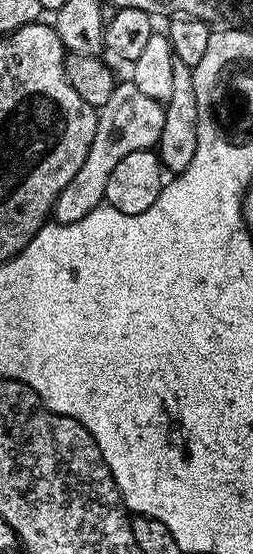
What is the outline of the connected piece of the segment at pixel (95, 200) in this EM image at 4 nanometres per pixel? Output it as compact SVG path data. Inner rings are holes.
M133 81L119 82L115 86L112 97L98 111L96 137L92 141L92 149L88 149L88 157L84 157L84 165L80 165L80 173L64 185L60 197L56 197L53 218L60 223L80 221L80 217L88 217L92 209L96 209L105 200L108 177L112 177L112 169L128 153L148 151L158 146L158 138L164 129L165 106L159 100L145 96Z

